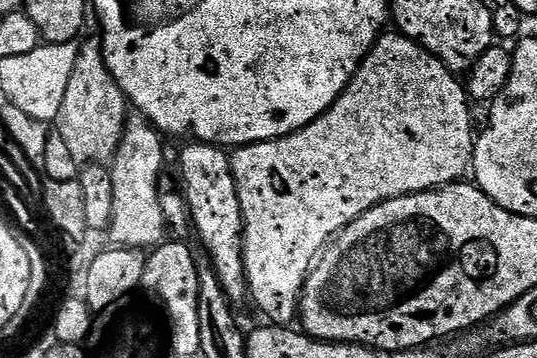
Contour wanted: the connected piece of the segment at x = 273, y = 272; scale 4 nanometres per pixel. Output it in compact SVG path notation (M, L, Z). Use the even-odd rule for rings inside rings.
M384 33L373 45L373 49L363 58L359 72L351 78L351 84L341 93L338 101L329 108L317 121L313 121L307 127L294 131L273 141L254 143L248 147L234 148L231 155L231 168L233 177L237 181L237 193L241 197L241 209L243 210L243 256L247 269L247 288L249 299L256 303L270 322L275 325L291 325L296 322L299 313L299 302L303 300L303 284L307 282L307 276L311 274L320 255L336 237L342 235L344 229L357 217L361 217L369 209L381 205L390 199L416 195L422 191L434 191L437 187L447 187L451 183L458 183L468 174L475 157L475 141L477 131L471 128L472 104L465 90L464 84L457 80L456 72L446 67L431 51L426 51L420 43L415 43L408 35L398 33Z

